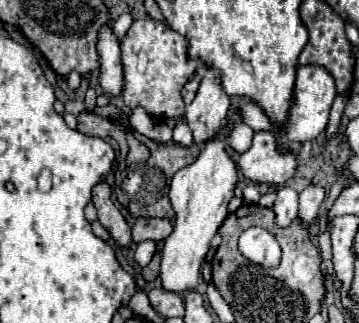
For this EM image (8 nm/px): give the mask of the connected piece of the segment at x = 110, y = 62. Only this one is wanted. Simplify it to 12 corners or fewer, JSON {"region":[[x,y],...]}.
{"region":[[110,27],[100,31],[100,85],[122,93],[120,43]]}

